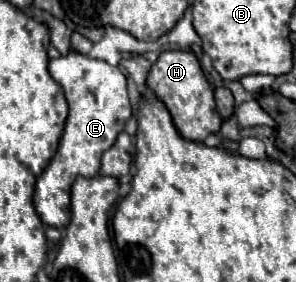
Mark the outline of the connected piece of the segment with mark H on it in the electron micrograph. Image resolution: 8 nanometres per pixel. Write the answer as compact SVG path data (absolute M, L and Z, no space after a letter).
M183 50L161 52L159 60L149 70L147 88L157 96L157 100L161 100L167 106L173 118L173 124L177 126L179 134L185 140L203 142L209 134L219 132L223 120L215 110L213 92L209 90L205 74L193 52L183 52Z

